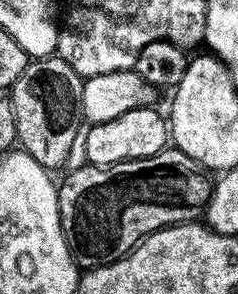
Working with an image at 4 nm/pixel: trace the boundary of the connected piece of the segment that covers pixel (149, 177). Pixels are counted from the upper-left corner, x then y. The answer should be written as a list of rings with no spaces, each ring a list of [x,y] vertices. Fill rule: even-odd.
[[[167,146],[163,151],[147,158],[128,160],[111,166],[88,162],[82,165],[82,168],[75,169],[65,181],[60,181],[57,189],[59,218],[65,241],[69,253],[81,270],[102,268],[123,258],[133,251],[136,244],[161,228],[172,228],[175,224],[196,221],[202,215],[205,205],[209,202],[209,195],[213,192],[210,173],[191,158],[187,158],[187,154],[172,146]]]

